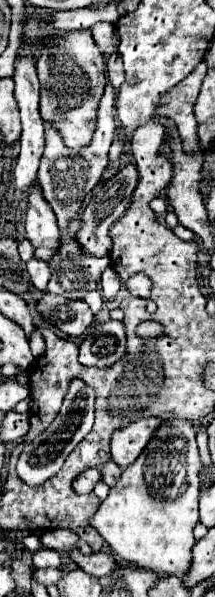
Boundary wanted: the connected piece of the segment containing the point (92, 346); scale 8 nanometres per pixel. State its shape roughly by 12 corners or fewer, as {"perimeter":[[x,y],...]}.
{"perimeter":[[124,324],[84,332],[78,362],[108,368],[124,356]]}

